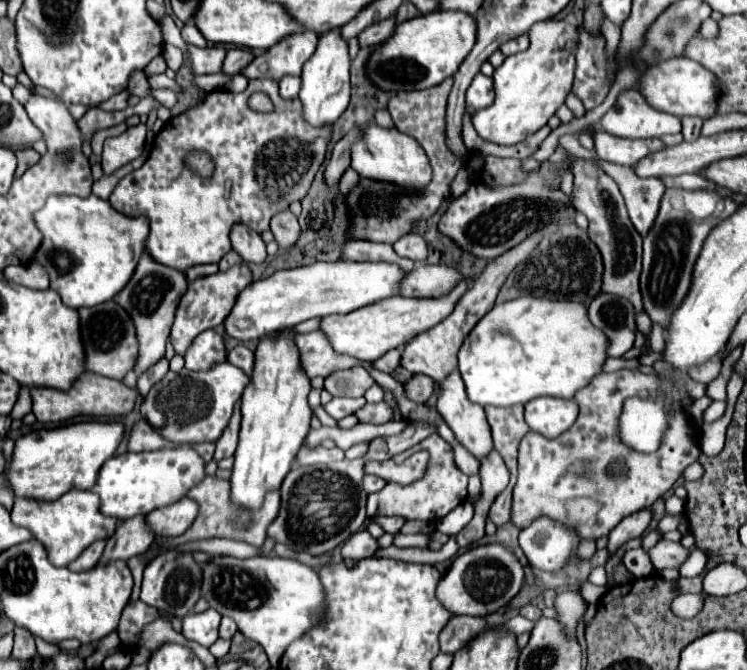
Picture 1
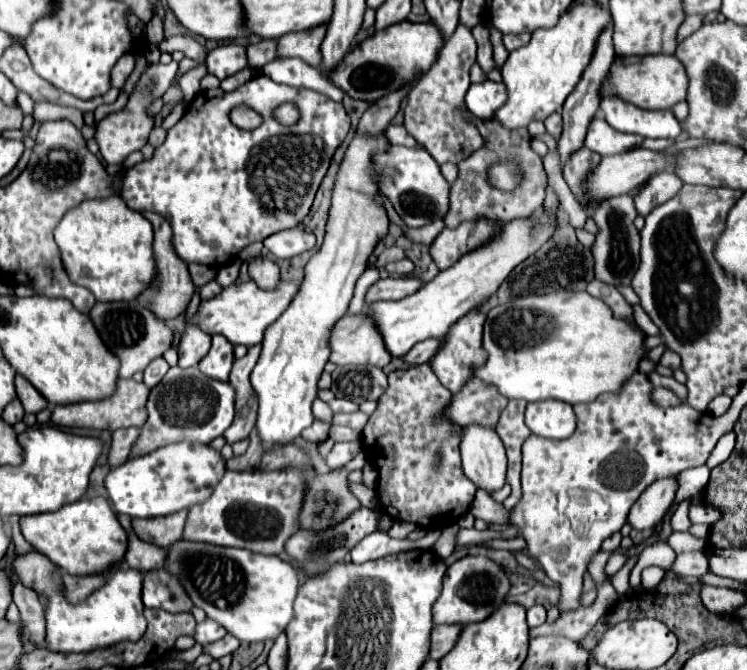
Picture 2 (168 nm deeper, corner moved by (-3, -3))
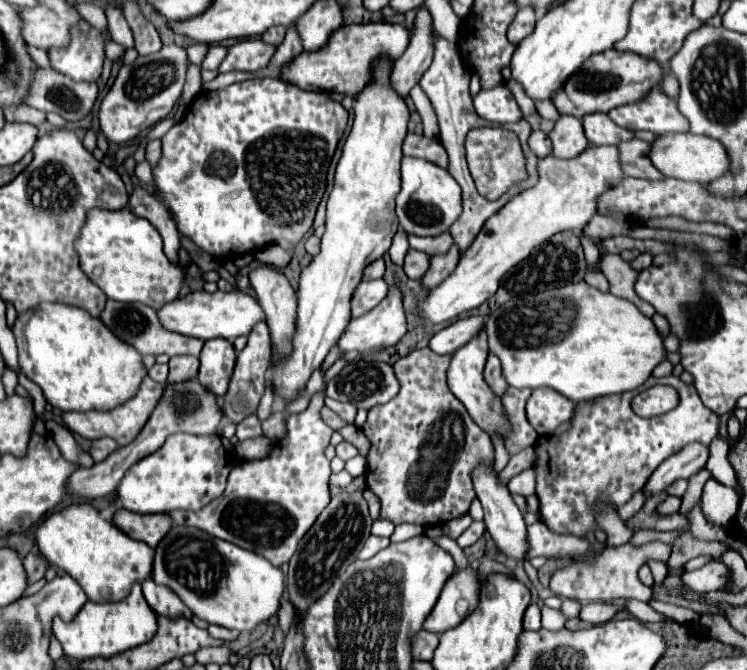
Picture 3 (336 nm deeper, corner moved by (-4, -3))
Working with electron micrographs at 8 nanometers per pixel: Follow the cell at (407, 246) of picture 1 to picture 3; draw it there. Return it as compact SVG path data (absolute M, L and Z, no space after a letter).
M379 258L375 262L371 262L365 272L363 272L363 280L375 280L375 278L381 278L385 272L385 262Z

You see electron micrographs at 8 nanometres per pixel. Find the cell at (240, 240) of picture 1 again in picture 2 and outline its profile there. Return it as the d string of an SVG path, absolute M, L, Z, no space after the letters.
M262 256L248 258L248 274L260 288L274 288L280 280L280 268L276 262Z

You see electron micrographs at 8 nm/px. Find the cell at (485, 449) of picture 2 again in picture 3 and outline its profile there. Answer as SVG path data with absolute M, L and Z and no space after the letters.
M481 464L481 466L477 466L473 470L473 484L475 484L477 498L483 504L487 532L491 534L491 538L493 538L495 546L499 548L499 552L503 552L507 558L513 558L513 560L525 560L525 556L529 552L529 544L527 544L527 524L523 520L521 510L515 506L509 490L507 490L507 486L499 484L497 472L489 464Z

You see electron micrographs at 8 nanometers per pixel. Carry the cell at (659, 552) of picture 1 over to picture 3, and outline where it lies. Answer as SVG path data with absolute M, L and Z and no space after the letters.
M711 560L699 570L683 572L683 582L695 590L695 592L713 592L713 590L725 590L731 586L731 570L721 560Z

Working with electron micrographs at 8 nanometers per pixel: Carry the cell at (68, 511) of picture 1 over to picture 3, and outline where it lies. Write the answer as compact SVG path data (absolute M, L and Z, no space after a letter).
M73 504L51 514L43 524L39 524L39 528L35 530L35 536L37 536L37 546L41 554L55 568L65 570L73 580L77 580L77 584L81 584L81 588L85 590L91 602L125 600L125 596L131 592L131 586L135 582L143 582L145 578L149 578L153 570L153 548L149 548L139 540L129 538L115 524L109 524L109 520L103 520L91 504Z

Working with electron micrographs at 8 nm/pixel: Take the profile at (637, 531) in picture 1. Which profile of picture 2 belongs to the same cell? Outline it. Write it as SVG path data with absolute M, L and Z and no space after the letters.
M666 478L666 480L658 480L656 484L650 484L640 500L636 500L636 504L632 506L630 514L628 514L628 524L634 530L654 530L658 522L662 522L662 518L666 516L668 508L674 502L674 494L676 494L676 478Z

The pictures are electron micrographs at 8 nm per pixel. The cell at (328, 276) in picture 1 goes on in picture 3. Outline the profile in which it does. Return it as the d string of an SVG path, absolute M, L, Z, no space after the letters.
M201 290L201 292L187 294L183 298L177 298L161 306L157 310L157 316L161 326L169 332L193 336L199 340L211 340L211 338L223 336L229 342L233 342L237 336L247 336L259 320L265 320L265 314L255 298L243 292L221 292L221 290L217 290L215 294Z

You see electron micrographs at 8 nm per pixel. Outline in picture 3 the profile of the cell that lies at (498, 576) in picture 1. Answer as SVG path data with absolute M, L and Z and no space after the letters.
M471 568L455 572L445 582L437 604L425 618L423 628L429 632L435 632L435 634L441 634L453 626L461 624L463 618L477 608L479 586L481 586L481 582Z

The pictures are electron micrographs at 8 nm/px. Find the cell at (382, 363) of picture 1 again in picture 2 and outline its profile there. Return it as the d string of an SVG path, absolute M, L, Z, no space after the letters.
M430 338L424 342L418 342L416 346L412 346L412 350L408 350L408 354L402 356L404 366L418 366L424 364L432 358L432 354L436 354L436 350L440 348L442 338Z

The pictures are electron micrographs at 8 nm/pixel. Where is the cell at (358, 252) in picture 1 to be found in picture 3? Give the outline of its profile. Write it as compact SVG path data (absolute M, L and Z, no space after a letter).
M409 248L407 256L405 256L405 274L411 278L411 280L419 280L423 278L423 274L429 270L429 260L431 256L427 252L421 252L421 250L415 250L415 248Z

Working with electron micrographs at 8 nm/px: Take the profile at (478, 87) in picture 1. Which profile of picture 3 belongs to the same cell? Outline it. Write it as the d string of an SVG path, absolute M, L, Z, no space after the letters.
M505 84L491 88L491 90L481 90L473 98L473 104L481 118L495 122L495 124L509 124L509 122L517 122L523 118L511 90Z

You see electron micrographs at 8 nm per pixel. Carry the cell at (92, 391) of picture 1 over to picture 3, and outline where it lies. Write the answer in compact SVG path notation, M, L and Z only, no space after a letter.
M145 378L143 384L141 384L141 388L139 388L139 392L137 392L137 396L135 396L133 400L129 400L129 402L117 406L115 410L109 410L109 412L95 412L95 410L91 410L91 412L65 412L65 414L63 414L63 420L65 420L65 424L67 424L67 428L69 428L71 432L75 432L75 434L79 434L79 436L83 436L83 438L95 440L95 438L109 436L109 438L113 438L119 446L125 446L125 444L129 444L129 442L141 432L141 428L143 428L145 422L149 420L153 408L155 408L157 402L161 400L163 390L165 390L165 388L163 388L161 384L157 384L157 382L151 380L151 378Z

